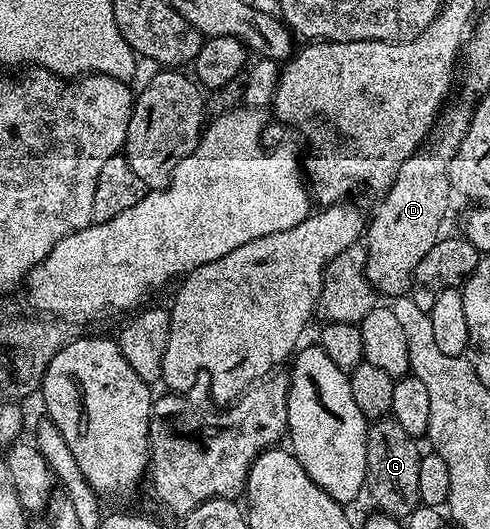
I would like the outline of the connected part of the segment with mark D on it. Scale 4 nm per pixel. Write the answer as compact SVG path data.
M457 102L446 105L442 109L432 131L431 141L422 145L420 150L412 154L399 168L395 180L384 193L377 211L371 214L367 222L367 276L369 283L373 285L378 295L387 296L392 300L408 295L413 289L413 277L415 268L423 261L423 256L435 248L437 239L442 237L441 225L449 214L449 198L451 199L451 187L449 184L449 162L455 156L463 136L467 136L467 128L473 119L473 106L470 103Z

